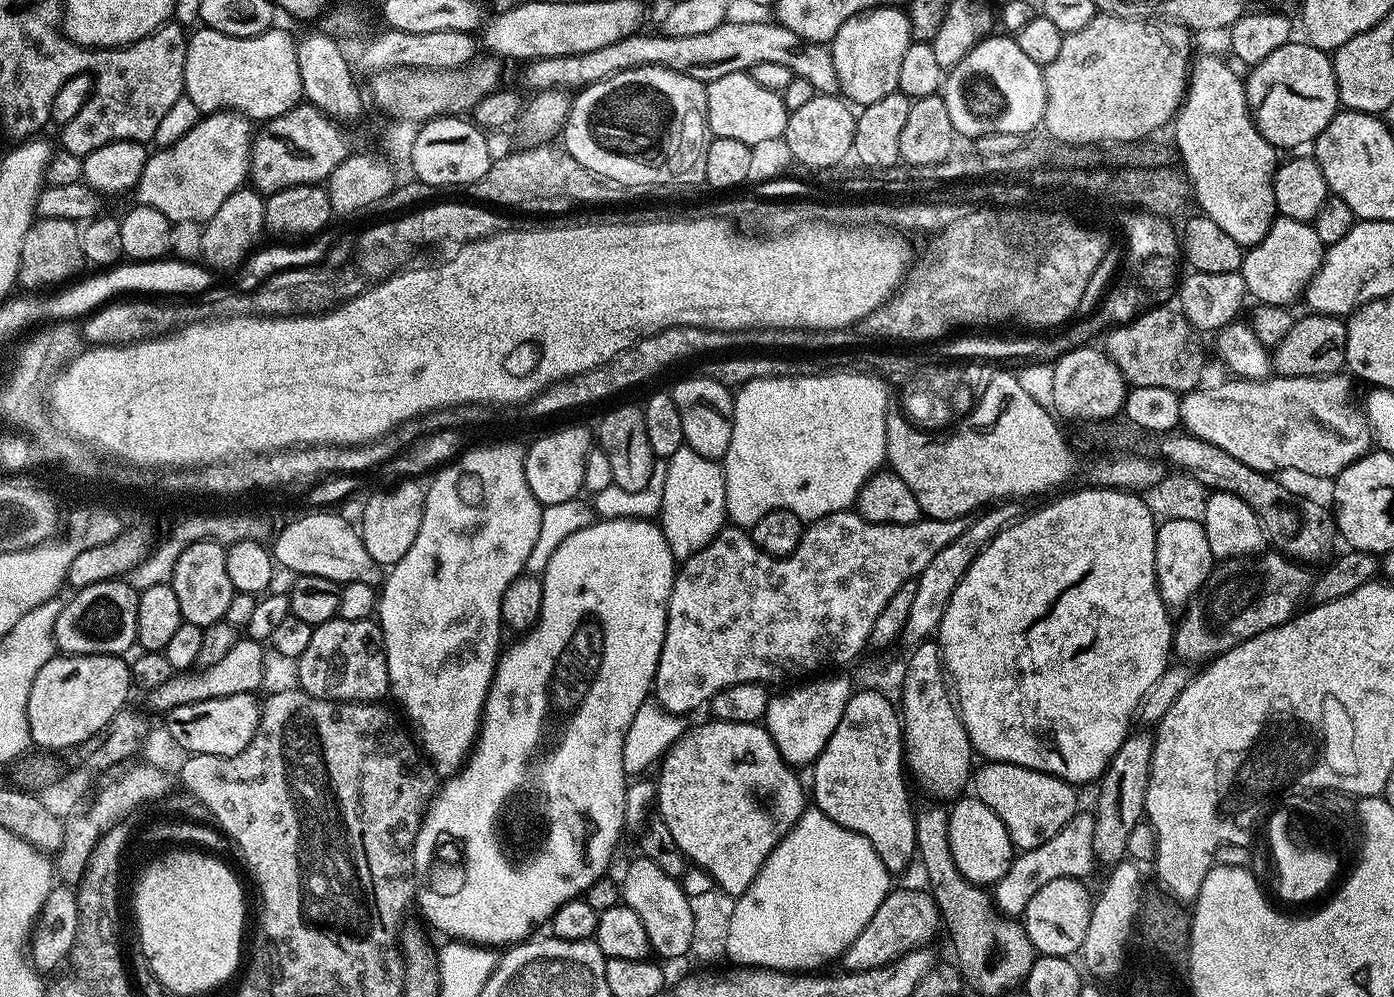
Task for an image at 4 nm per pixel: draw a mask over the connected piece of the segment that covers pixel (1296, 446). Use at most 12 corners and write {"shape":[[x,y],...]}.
{"shape":[[1344,374],[1228,378],[1180,419],[1265,474],[1373,447]]}

